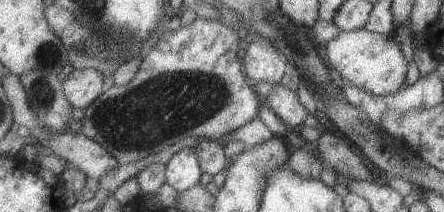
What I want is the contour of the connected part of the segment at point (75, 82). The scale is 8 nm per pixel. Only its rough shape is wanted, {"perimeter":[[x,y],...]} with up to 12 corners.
{"perimeter":[[74,69],[63,80],[74,107],[85,109],[104,92],[97,69]]}

